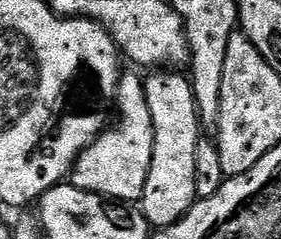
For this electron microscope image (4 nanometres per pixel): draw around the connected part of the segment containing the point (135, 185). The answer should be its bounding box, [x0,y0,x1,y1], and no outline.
[69,74,154,202]

